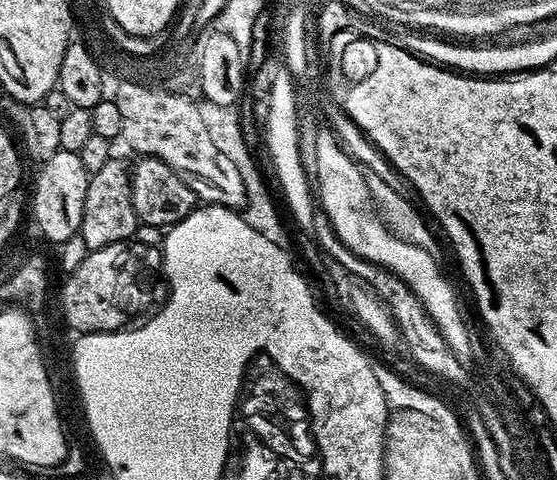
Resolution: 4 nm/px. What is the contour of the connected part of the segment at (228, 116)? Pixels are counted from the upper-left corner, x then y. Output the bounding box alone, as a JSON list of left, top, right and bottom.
[203,108,291,250]

